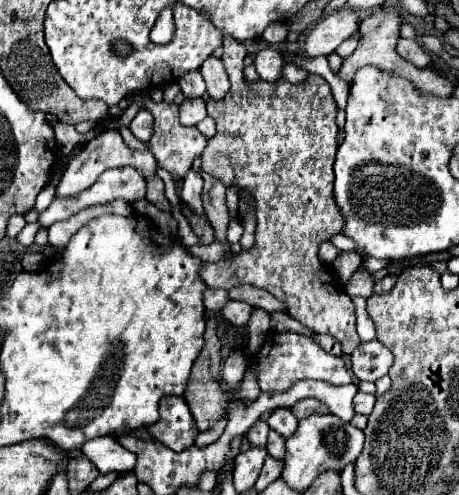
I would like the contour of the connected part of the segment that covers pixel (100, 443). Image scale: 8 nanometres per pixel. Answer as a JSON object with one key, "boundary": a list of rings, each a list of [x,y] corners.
{"boundary":[[[109,435],[85,441],[85,445],[81,445],[81,451],[95,463],[95,467],[101,475],[107,475],[113,471],[127,473],[127,471],[135,469],[137,457],[133,453],[129,453],[125,447],[117,445],[117,441]]]}

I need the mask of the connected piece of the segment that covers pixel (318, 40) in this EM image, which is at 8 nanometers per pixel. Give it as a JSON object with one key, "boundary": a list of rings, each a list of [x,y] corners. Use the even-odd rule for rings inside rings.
{"boundary":[[[343,7],[333,15],[327,15],[319,25],[305,37],[305,51],[309,57],[331,55],[345,39],[355,37],[361,27],[361,17],[357,11]]]}

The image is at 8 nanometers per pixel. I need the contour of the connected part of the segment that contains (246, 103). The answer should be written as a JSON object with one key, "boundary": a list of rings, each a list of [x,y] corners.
{"boundary":[[[225,37],[223,49],[223,63],[231,79],[231,91],[221,101],[209,99],[206,102],[208,115],[217,121],[217,135],[209,139],[209,145],[205,147],[201,157],[201,167],[213,177],[221,179],[227,187],[231,183],[237,183],[239,189],[253,191],[251,195],[257,205],[257,231],[251,249],[245,249],[239,255],[227,257],[217,263],[203,263],[199,269],[199,277],[205,279],[207,287],[231,289],[237,285],[253,285],[269,291],[279,301],[287,303],[289,313],[297,321],[301,321],[315,333],[333,335],[341,341],[343,353],[351,355],[353,349],[361,343],[355,331],[355,305],[343,291],[339,281],[335,281],[333,275],[327,273],[329,267],[319,259],[319,245],[341,233],[345,225],[337,203],[333,203],[333,161],[337,151],[339,127],[335,123],[337,107],[329,83],[319,75],[311,75],[305,85],[293,85],[285,79],[279,79],[275,83],[251,83],[243,77],[243,57],[247,55],[245,45],[231,37]]]}

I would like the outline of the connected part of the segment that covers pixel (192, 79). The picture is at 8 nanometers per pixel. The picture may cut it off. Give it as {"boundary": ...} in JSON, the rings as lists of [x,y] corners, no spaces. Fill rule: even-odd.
{"boundary":[[[191,71],[187,75],[181,75],[177,79],[177,83],[179,83],[185,97],[201,97],[205,93],[205,81],[199,71]]]}

